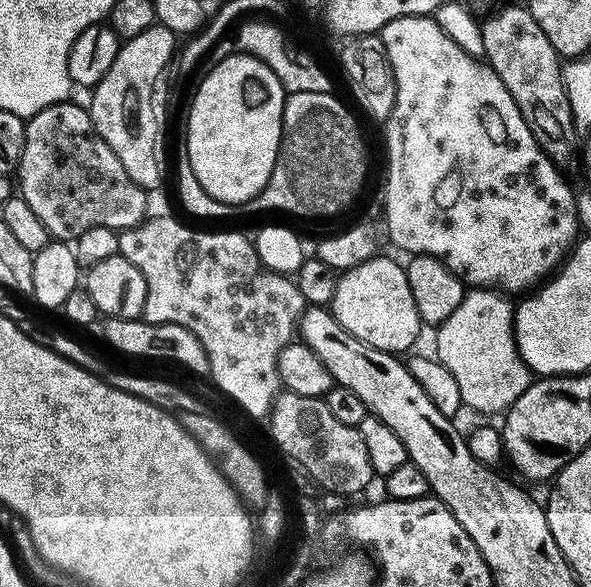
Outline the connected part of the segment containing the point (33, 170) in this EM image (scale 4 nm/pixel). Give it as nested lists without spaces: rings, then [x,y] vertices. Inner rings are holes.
[[[67,100],[51,104],[46,110],[27,119],[23,154],[16,169],[16,177],[20,182],[19,195],[30,206],[30,210],[38,215],[49,235],[65,242],[76,241],[90,228],[108,227],[117,232],[133,228],[147,217],[149,196],[144,188],[129,177],[114,150],[98,134],[91,113],[85,107],[83,109],[72,103]]]

